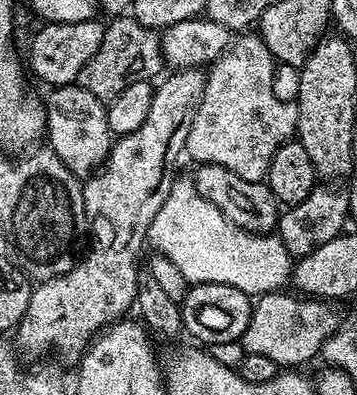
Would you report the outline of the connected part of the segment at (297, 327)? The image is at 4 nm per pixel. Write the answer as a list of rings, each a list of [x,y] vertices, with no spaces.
[[[265,292],[254,304],[251,321],[248,322],[247,329],[240,339],[246,354],[262,354],[263,357],[270,358],[271,361],[279,367],[290,367],[293,369],[300,368],[300,363],[309,363],[313,358],[321,355],[321,347],[331,338],[339,329],[339,318],[332,311],[328,302],[312,297],[296,297],[295,299],[288,292]]]

